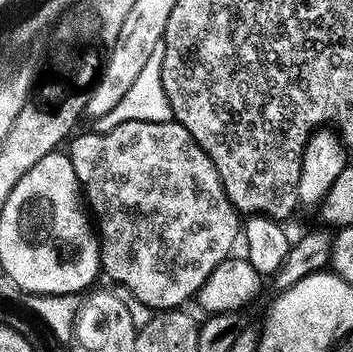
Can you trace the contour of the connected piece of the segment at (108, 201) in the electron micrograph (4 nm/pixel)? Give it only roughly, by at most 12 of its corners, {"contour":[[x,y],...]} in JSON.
{"contour":[[175,119],[67,146],[100,264],[187,306],[242,233]]}

